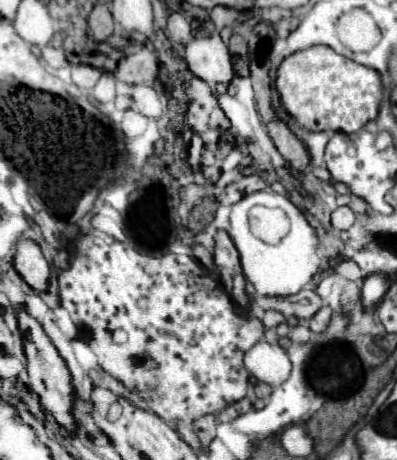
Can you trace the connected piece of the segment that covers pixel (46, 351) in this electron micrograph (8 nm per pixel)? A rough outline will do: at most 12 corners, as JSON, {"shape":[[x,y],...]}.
{"shape":[[18,306],[32,390],[74,432],[70,372],[42,326]]}

